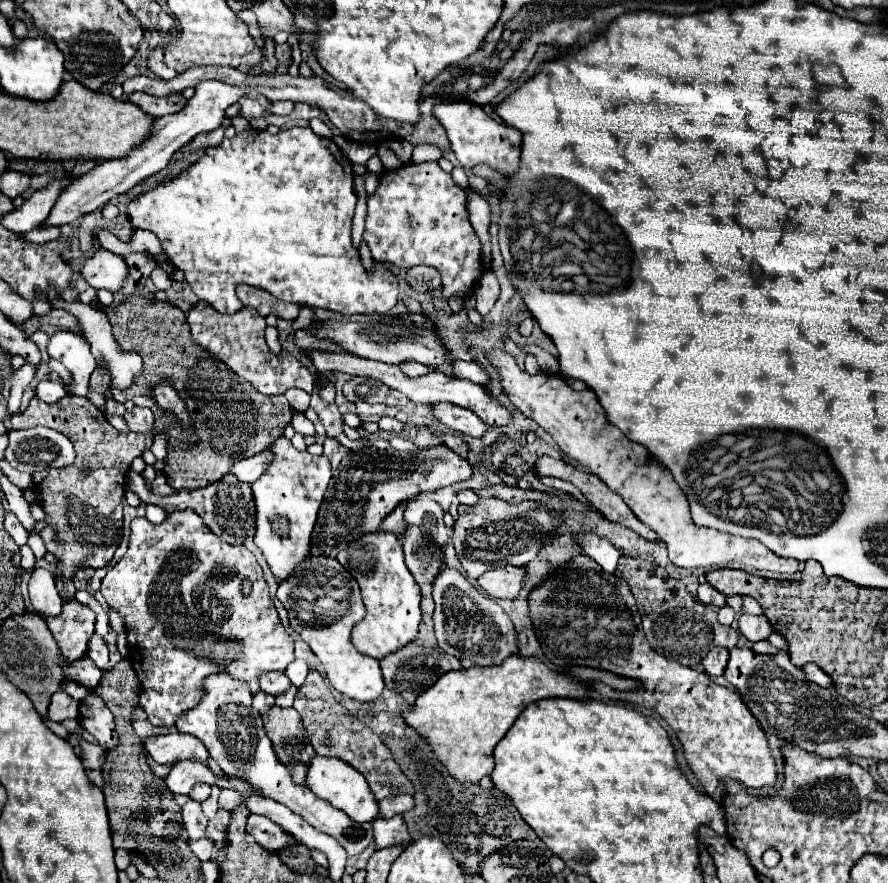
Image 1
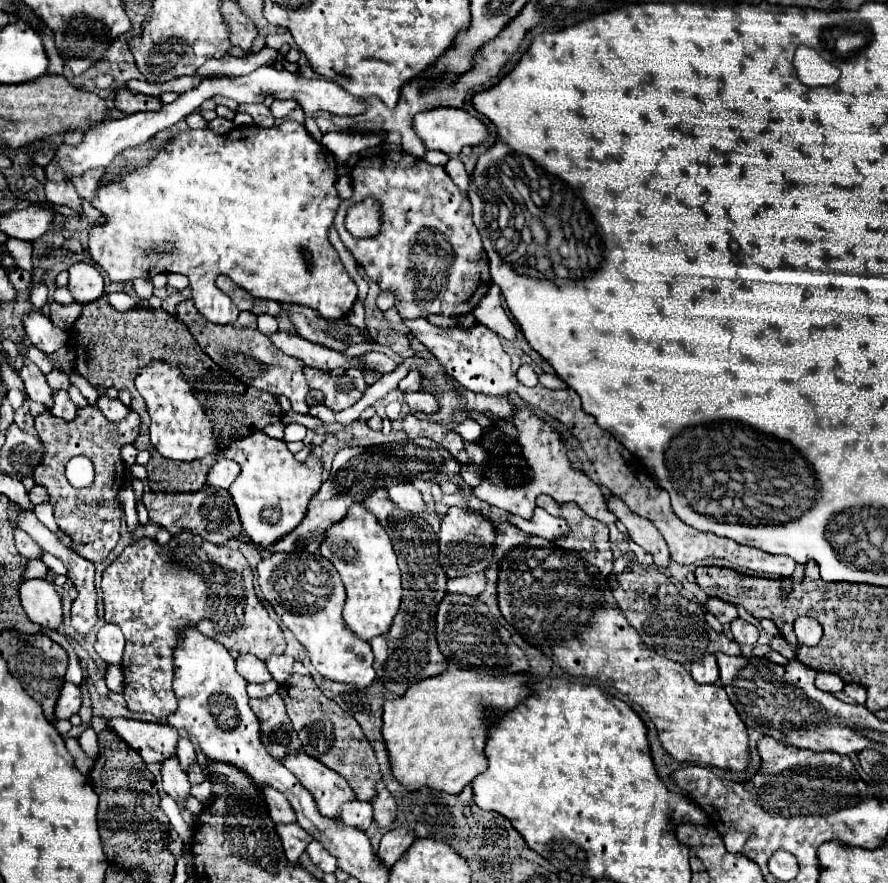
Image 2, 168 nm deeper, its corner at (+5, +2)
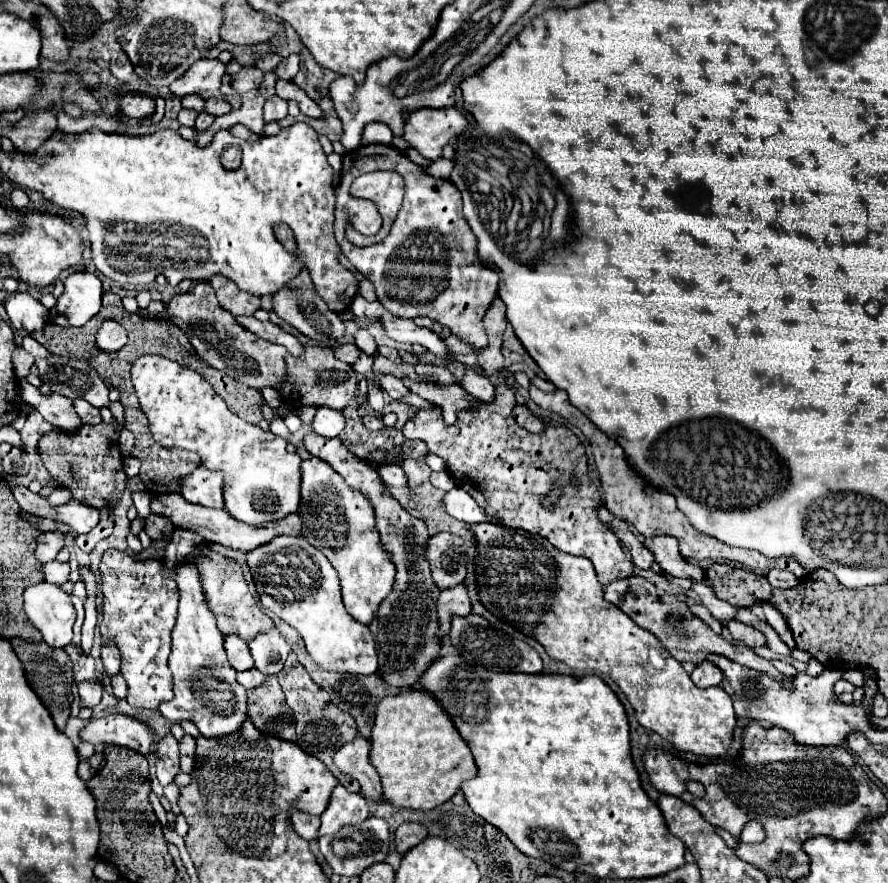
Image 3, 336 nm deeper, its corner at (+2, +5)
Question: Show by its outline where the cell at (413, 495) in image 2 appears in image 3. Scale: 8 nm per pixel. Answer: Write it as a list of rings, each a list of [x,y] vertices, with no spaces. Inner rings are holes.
[[[380,464],[380,468],[378,468],[378,474],[380,474],[380,478],[382,478],[382,482],[388,486],[388,488],[404,488],[404,486],[408,486],[408,478],[406,478],[406,474],[404,474],[404,470],[400,468],[400,466],[396,466],[396,464]]]

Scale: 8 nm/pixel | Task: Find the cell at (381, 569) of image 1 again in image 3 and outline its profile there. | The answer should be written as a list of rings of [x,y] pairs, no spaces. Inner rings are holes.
[[[302,460],[300,508],[302,536],[320,550],[334,566],[342,586],[342,602],[352,618],[370,624],[376,608],[394,584],[396,568],[380,548],[380,534],[374,524],[372,502],[358,490],[348,488],[344,478],[324,460]]]

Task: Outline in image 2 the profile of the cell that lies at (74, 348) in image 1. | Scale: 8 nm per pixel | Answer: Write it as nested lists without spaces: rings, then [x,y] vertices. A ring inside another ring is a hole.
[[[41,313],[27,315],[23,319],[23,323],[25,323],[27,337],[43,353],[53,353],[53,351],[61,349],[63,345],[67,345],[67,341],[69,341],[69,333],[63,331],[63,329],[59,329],[57,325],[53,325],[51,319],[47,319]]]

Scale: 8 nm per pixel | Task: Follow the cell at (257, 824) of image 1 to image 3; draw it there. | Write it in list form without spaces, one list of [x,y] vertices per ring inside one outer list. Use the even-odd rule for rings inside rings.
[[[342,784],[332,790],[330,804],[324,810],[320,836],[336,834],[344,824],[360,824],[368,818],[368,804],[360,794],[348,792]]]

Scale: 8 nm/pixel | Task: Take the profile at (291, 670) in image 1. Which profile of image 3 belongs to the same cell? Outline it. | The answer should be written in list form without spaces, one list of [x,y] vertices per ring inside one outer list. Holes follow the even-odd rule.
[[[276,628],[258,632],[252,640],[248,640],[248,650],[252,654],[254,668],[264,676],[278,674],[282,670],[282,664],[286,662],[286,656],[290,654],[290,646]]]

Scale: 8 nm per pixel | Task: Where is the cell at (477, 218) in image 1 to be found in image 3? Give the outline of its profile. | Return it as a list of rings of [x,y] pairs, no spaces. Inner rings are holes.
[[[438,158],[432,164],[428,164],[424,168],[424,172],[428,172],[430,176],[438,176],[438,178],[448,178],[448,172],[452,172],[452,160],[444,160]]]

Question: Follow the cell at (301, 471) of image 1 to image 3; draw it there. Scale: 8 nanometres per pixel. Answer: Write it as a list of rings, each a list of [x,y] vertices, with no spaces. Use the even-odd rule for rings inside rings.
[[[140,356],[130,370],[130,378],[140,402],[142,412],[148,418],[150,432],[156,442],[162,446],[178,446],[184,450],[194,450],[202,466],[208,470],[218,470],[224,474],[224,508],[228,514],[244,524],[260,526],[270,520],[286,518],[288,514],[298,510],[300,504],[300,456],[290,454],[286,450],[286,440],[274,436],[270,430],[262,430],[250,422],[240,420],[232,412],[224,400],[214,392],[214,388],[194,370],[182,368],[180,364],[164,358],[164,356]]]

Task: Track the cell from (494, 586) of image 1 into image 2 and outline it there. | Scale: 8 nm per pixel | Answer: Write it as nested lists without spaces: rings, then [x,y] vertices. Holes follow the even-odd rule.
[[[473,573],[473,575],[465,575],[465,577],[455,577],[447,581],[447,591],[453,593],[467,593],[477,597],[481,591],[485,591],[487,587],[487,577],[485,573]]]

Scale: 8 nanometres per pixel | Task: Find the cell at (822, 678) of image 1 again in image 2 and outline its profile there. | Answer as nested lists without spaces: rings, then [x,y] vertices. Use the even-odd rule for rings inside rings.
[[[823,671],[817,673],[815,685],[817,685],[819,689],[823,689],[823,691],[829,691],[829,693],[843,691],[843,687],[845,687],[845,683],[843,683],[837,675],[833,675],[833,673],[823,673]]]

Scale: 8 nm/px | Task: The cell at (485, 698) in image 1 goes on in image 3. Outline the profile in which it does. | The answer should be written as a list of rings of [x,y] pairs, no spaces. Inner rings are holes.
[[[416,688],[378,702],[370,744],[370,762],[382,782],[382,800],[396,810],[432,810],[448,802],[460,784],[476,774],[472,754],[452,728],[448,714],[432,696],[424,696]]]

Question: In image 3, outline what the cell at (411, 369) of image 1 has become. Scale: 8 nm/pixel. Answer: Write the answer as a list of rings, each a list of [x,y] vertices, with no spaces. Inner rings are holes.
[[[342,344],[342,346],[334,346],[332,348],[336,358],[342,360],[342,362],[348,362],[348,364],[354,364],[360,356],[360,348],[356,348],[354,344]]]

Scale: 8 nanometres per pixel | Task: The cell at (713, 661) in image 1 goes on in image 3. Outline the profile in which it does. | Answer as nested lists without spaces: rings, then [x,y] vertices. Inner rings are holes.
[[[700,662],[694,672],[690,674],[692,682],[698,686],[698,688],[710,688],[710,686],[720,686],[722,682],[722,672],[714,666],[714,664],[708,664],[708,662]]]

